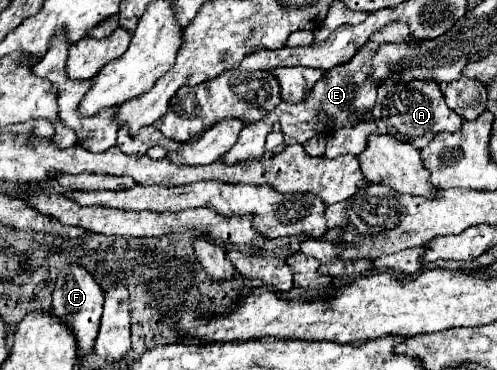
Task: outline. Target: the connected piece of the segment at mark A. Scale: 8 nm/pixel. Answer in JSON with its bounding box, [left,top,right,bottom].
[380,82,462,150]

